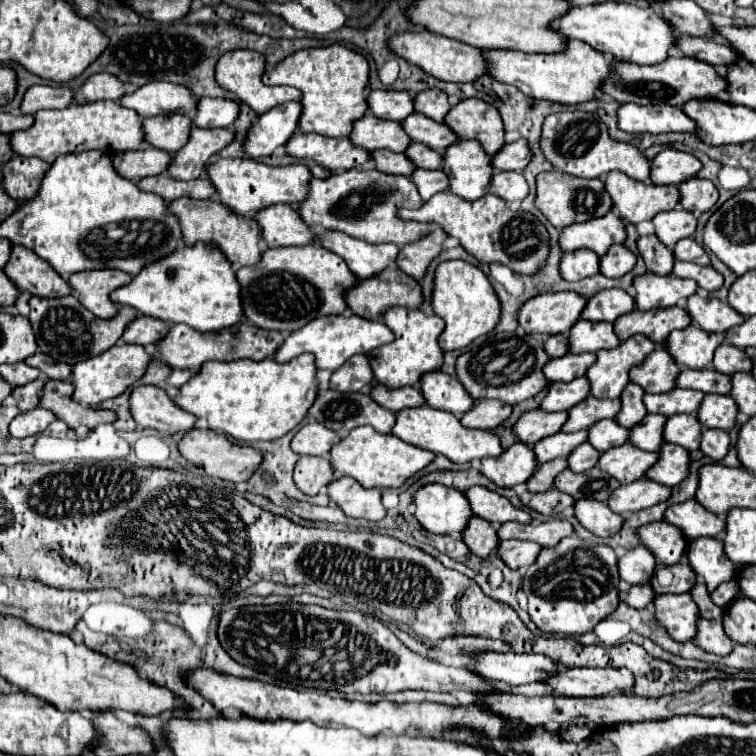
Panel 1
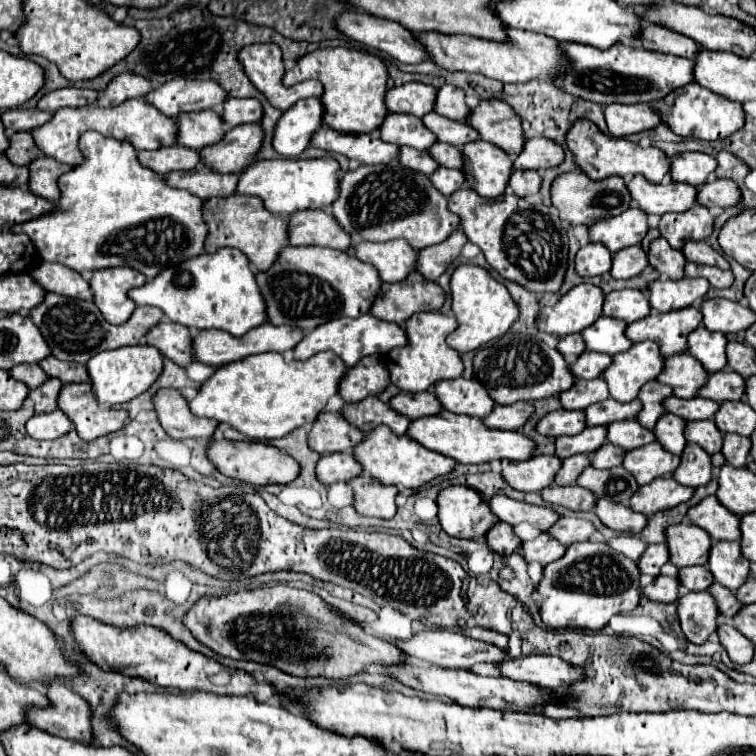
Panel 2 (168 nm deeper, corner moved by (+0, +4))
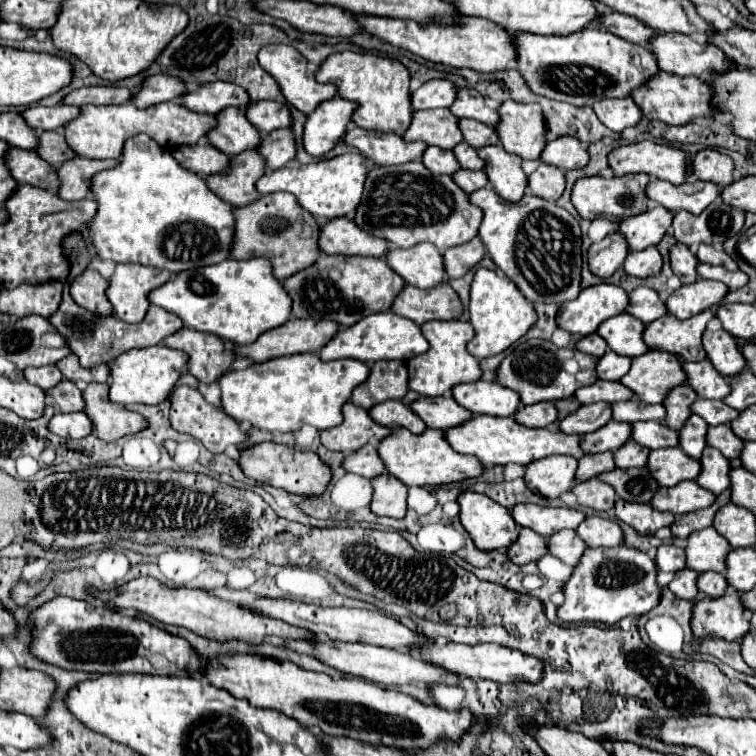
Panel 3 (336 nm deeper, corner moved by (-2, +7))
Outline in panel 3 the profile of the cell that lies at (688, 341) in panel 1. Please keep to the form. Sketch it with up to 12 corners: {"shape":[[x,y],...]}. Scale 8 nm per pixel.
{"shape":[[705,330],[703,350],[721,376],[745,368],[735,338]]}

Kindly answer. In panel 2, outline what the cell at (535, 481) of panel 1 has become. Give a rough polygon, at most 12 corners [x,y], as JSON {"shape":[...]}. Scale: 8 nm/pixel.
{"shape":[[589,455],[563,459],[555,475],[557,485],[575,485],[583,469]]}

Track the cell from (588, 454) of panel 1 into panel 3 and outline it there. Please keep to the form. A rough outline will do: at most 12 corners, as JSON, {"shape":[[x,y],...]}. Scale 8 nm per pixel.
{"shape":[[629,440],[613,452],[617,468],[645,466],[647,448]]}

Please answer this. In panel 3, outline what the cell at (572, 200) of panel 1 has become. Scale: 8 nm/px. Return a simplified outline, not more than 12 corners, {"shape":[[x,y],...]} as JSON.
{"shape":[[647,174],[585,176],[571,190],[581,218],[647,208]]}

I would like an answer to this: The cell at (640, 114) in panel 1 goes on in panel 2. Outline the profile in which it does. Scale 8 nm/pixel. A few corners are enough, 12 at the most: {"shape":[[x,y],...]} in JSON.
{"shape":[[611,103],[603,109],[613,137],[661,125],[651,105]]}

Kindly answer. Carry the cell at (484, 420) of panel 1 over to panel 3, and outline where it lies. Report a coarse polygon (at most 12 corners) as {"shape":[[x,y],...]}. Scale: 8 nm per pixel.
{"shape":[[553,402],[521,406],[515,422],[545,428],[557,418]]}

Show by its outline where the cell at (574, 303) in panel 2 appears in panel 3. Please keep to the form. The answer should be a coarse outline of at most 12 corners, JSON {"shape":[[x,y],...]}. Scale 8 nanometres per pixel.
{"shape":[[613,284],[583,288],[561,304],[559,328],[587,336],[621,314],[627,292]]}

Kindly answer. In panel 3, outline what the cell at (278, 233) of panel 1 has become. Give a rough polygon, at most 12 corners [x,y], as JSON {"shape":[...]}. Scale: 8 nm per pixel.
{"shape":[[341,216],[319,224],[325,254],[377,256],[389,244]]}

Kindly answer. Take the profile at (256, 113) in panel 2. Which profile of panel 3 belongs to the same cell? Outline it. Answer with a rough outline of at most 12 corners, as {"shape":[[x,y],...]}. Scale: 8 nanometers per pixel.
{"shape":[[251,102],[245,116],[263,134],[289,128],[289,108]]}

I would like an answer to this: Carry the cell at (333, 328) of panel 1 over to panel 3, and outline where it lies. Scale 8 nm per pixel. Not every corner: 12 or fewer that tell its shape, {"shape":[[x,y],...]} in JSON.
{"shape":[[393,312],[369,314],[319,350],[321,360],[405,360],[429,348]]}

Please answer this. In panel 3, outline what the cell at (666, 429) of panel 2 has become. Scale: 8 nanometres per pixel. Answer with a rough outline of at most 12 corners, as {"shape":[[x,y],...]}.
{"shape":[[691,414],[679,430],[679,448],[699,458],[707,422]]}

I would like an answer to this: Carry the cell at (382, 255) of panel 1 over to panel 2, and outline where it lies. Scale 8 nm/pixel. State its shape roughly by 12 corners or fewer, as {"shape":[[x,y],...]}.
{"shape":[[405,239],[363,241],[353,253],[387,283],[415,271],[417,251]]}

